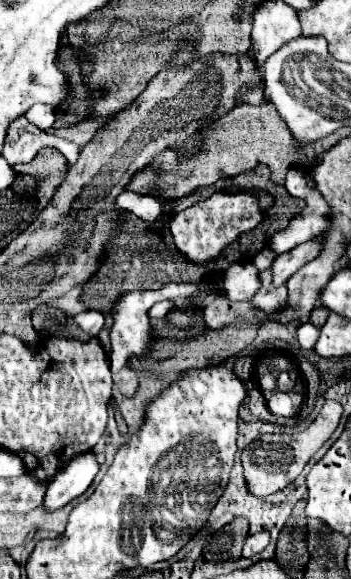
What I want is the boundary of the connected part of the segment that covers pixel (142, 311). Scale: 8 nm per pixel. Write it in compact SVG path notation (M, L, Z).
M179 283L179 284L165 284L165 286L163 286L163 290L133 290L133 292L127 292L125 296L121 296L121 298L117 300L117 304L115 304L115 324L113 324L113 330L111 330L111 346L113 346L113 350L111 350L111 356L109 356L109 359L112 379L113 374L118 374L119 369L121 370L122 366L126 365L126 361L129 360L129 358L133 358L133 356L149 356L149 352L153 350L153 342L155 342L155 338L151 336L151 328L153 328L153 324L151 324L151 318L149 318L149 308L153 306L153 302L160 302L163 300L176 300L177 302L185 302L190 297L197 296L200 293L201 290L199 288L199 285L196 283Z

